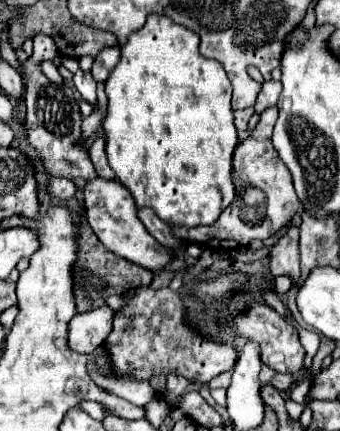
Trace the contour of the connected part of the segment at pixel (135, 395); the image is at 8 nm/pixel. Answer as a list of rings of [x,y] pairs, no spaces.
[[[90,357],[88,363],[86,363],[86,371],[88,375],[92,377],[92,381],[108,391],[112,391],[114,395],[134,403],[134,405],[140,405],[144,407],[146,403],[150,403],[156,393],[154,389],[150,387],[148,381],[136,381],[134,377],[122,377],[122,379],[104,379],[100,373],[98,373],[98,367],[96,367],[96,361]]]

